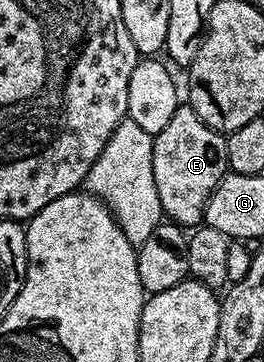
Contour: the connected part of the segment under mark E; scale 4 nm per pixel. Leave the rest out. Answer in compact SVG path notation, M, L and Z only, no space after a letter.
M187 103L177 105L174 115L170 115L170 123L155 134L152 142L154 187L158 187L158 199L169 222L181 227L196 227L203 222L204 208L214 187L229 172L227 142L225 134L211 129Z

